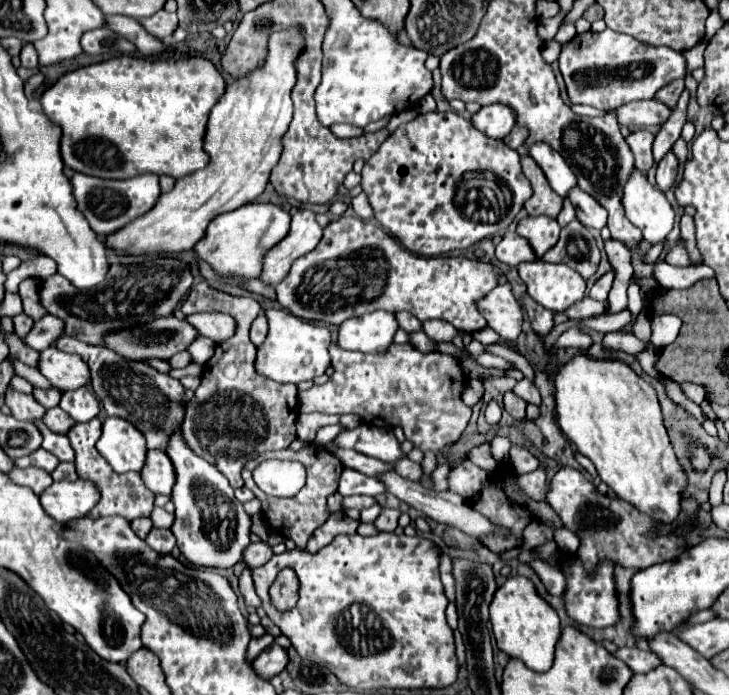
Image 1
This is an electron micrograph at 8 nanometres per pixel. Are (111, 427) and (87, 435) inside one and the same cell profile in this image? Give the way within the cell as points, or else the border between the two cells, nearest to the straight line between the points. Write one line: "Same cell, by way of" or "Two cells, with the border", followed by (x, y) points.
Two cells, with the border (102, 423), (100, 439), (95, 443), (102, 458), (118, 474), (139, 471)

